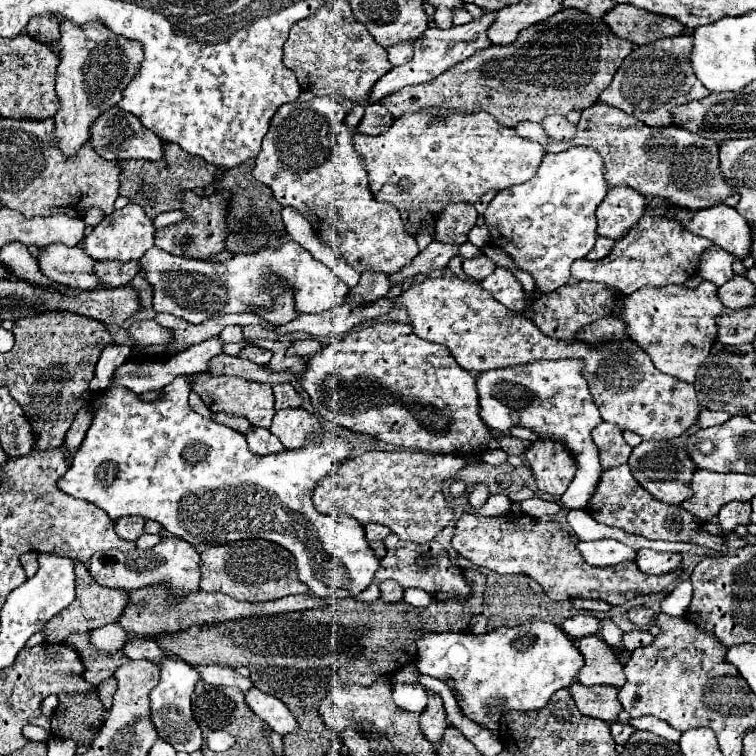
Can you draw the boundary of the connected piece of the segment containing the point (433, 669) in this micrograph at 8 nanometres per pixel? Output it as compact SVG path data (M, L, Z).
M529 622L521 626L501 626L495 628L483 636L473 636L473 634L461 634L461 632L435 632L435 634L425 634L423 638L417 640L417 668L423 674L435 676L439 680L451 678L455 680L455 690L459 692L459 706L461 710L481 724L483 728L495 732L499 726L499 718L503 712L509 710L541 710L549 698L561 690L569 688L581 668L585 666L585 658L575 646L575 640L567 636L559 626L549 624L549 622Z

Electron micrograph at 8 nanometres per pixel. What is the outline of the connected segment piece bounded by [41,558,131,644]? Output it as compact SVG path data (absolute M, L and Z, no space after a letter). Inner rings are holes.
M73 558L73 564L75 564L75 578L77 578L77 598L65 608L61 610L57 616L53 616L45 626L43 626L43 634L45 634L45 642L49 644L55 644L55 642L65 642L67 636L71 634L81 634L81 632L91 632L95 628L101 628L105 624L111 624L111 622L117 622L123 614L123 610L127 608L127 602L129 602L129 590L119 590L119 588L105 588L105 586L99 586L87 566Z

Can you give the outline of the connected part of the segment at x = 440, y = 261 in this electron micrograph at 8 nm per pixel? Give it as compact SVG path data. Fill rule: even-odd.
M433 240L425 250L421 250L421 254L411 262L411 266L391 274L391 280L393 280L393 284L397 284L397 282L417 276L417 274L429 274L429 272L441 270L457 254L459 254L459 244L445 244L445 242Z

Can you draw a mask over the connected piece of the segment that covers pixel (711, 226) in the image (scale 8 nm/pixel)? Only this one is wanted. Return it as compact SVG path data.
M655 196L655 198L651 198L647 202L647 210L651 210L657 216L667 216L667 218L679 222L691 234L709 238L711 242L715 242L717 246L723 246L723 250L727 250L727 252L731 252L731 254L735 254L739 258L749 256L749 250L751 250L751 230L749 230L747 222L743 222L743 216L735 208L731 208L731 206L715 206L715 208L707 208L707 210L687 210L683 206L669 204L665 198Z

